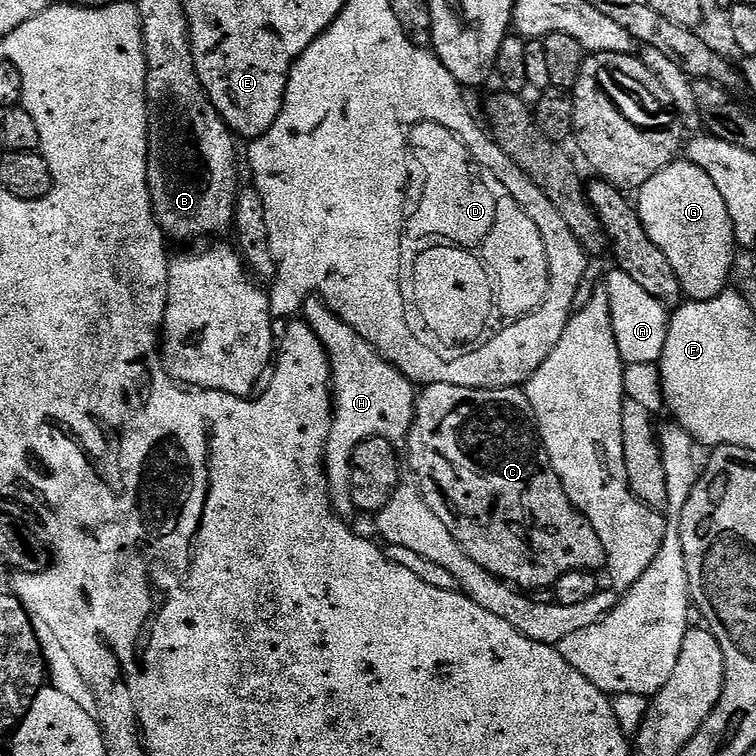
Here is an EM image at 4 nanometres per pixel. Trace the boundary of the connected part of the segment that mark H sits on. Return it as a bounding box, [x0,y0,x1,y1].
[302,298,417,489]

